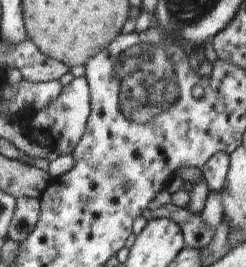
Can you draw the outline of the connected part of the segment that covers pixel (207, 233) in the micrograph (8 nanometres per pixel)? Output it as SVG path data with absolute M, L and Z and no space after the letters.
M168 204L151 211L154 219L171 219L180 229L186 246L202 249L211 243L216 229L210 229L201 219L200 214L194 214L187 209L180 209L177 205Z

